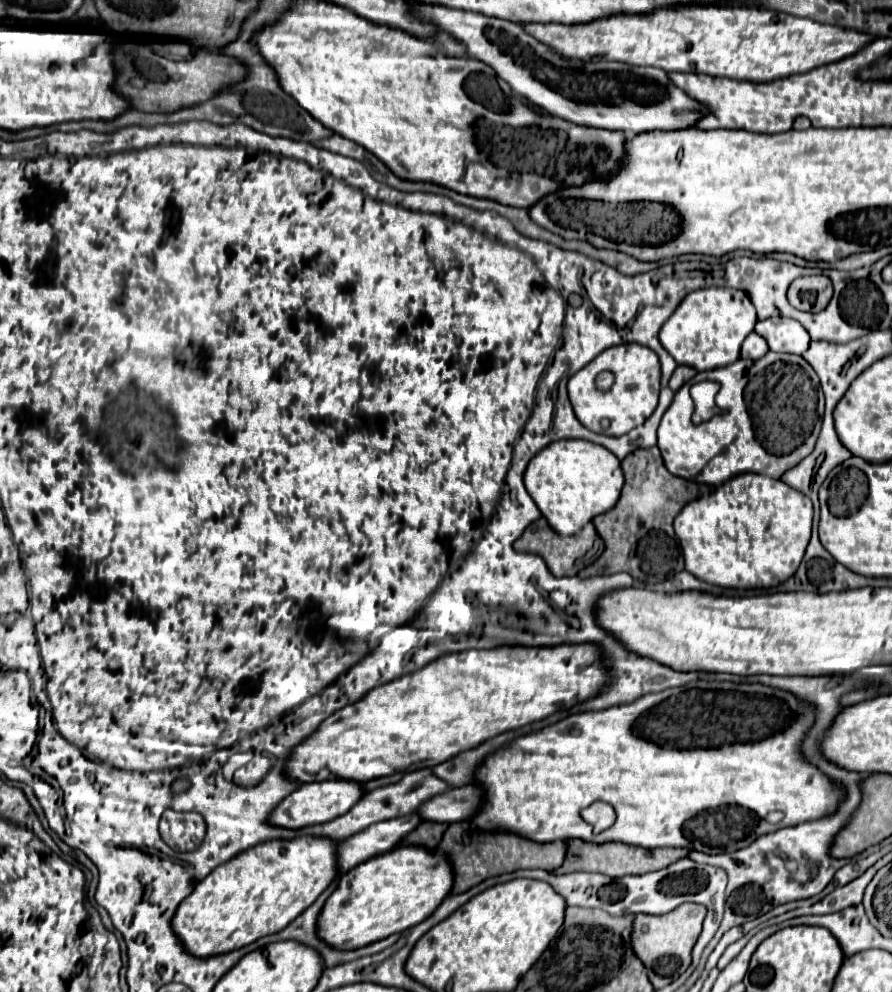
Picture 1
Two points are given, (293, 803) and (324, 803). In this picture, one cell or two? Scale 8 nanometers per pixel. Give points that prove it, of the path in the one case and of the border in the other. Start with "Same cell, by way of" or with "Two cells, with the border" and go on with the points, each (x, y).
Same cell, by way of (309, 804)

